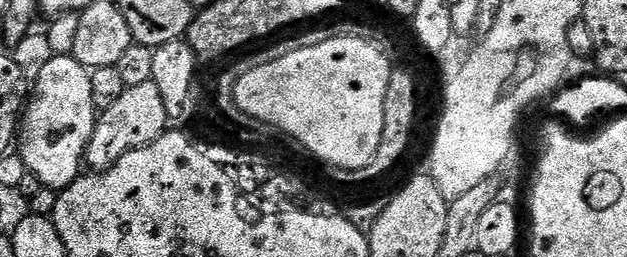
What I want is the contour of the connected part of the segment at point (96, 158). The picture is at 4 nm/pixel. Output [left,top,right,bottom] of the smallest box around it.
[84,81,170,172]

